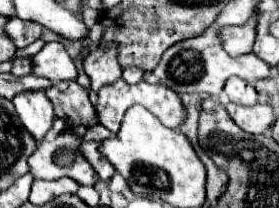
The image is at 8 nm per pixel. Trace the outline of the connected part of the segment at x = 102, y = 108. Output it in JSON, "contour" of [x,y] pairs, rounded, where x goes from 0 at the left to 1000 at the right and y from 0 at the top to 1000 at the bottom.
{"contour":[[[444,380],[437,389],[416,389],[416,409],[394,409],[380,428],[358,428],[351,447],[351,505],[344,505],[344,543],[351,543],[351,572],[373,611],[387,611],[401,639],[423,639],[430,620],[430,591],[437,591],[437,563],[452,543],[459,514],[473,505],[509,505],[523,514],[552,563],[573,572],[581,601],[609,611],[609,620],[638,620],[645,591],[659,582],[659,514],[652,514],[652,476],[638,447],[624,447],[616,428],[588,418],[588,409],[538,409],[523,389],[502,389],[487,409],[459,409]]]}

